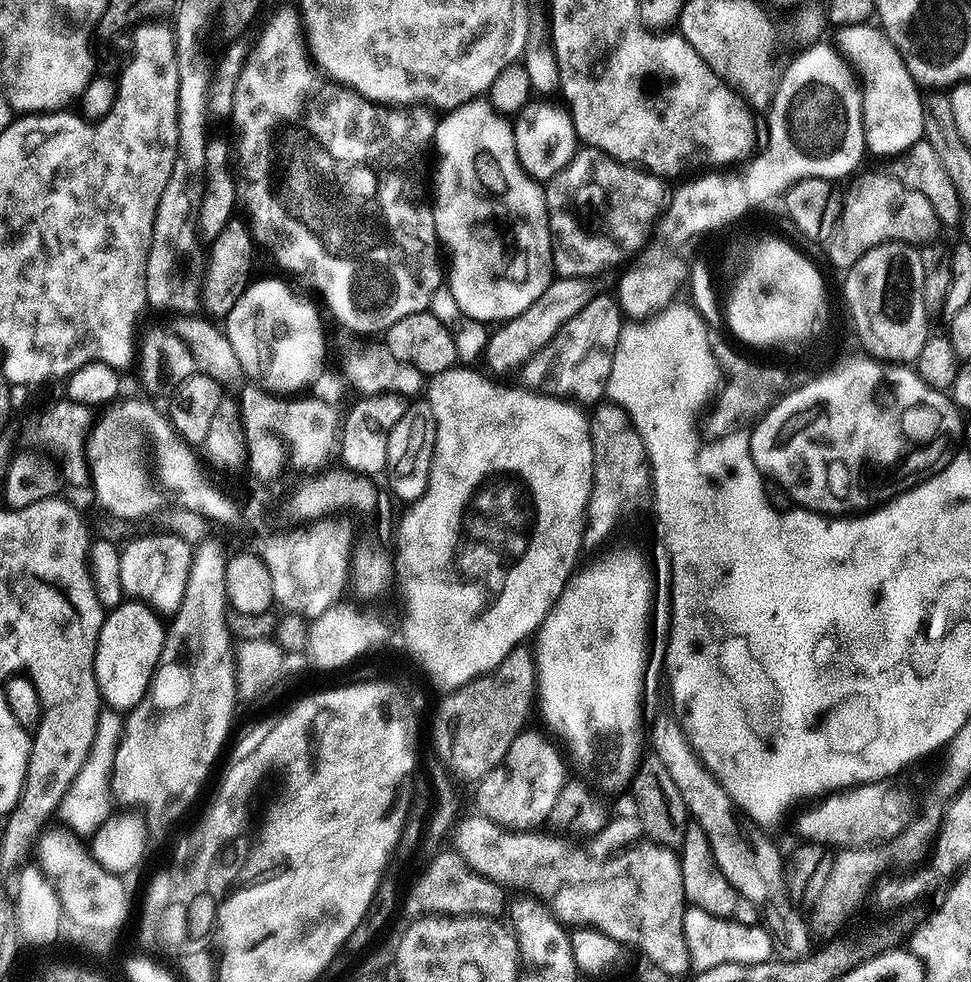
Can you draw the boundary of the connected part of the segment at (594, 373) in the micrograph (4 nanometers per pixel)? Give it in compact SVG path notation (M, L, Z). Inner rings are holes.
M601 294L586 302L570 322L566 322L542 346L533 354L524 367L519 369L518 376L521 376L523 387L530 388L534 392L543 392L545 396L559 396L565 400L571 400L580 406L595 406L605 399L607 380L610 378L611 363L614 361L615 347L618 346L619 332L622 325L622 313L620 305L611 295Z

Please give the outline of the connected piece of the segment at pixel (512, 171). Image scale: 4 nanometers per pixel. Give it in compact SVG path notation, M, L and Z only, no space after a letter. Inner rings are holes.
M477 98L466 102L462 106L453 108L443 113L444 121L441 119L436 125L436 135L434 137L434 148L440 155L440 161L436 164L436 192L434 188L434 199L432 200L432 213L434 214L434 226L436 227L436 237L441 245L452 255L452 269L449 267L446 272L446 287L454 294L454 302L458 302L461 313L467 319L489 322L503 322L513 320L518 314L522 314L533 302L550 286L554 279L554 269L552 266L552 231L548 225L548 207L544 197L545 185L541 181L535 180L528 173L528 169L520 162L520 155L516 153L516 143L514 142L513 121L503 112L497 111L496 105L484 98Z

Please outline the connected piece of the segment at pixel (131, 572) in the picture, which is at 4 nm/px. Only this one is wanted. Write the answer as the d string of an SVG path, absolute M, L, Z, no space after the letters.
M159 530L153 533L153 536L140 536L120 548L122 590L125 597L147 604L157 614L174 614L178 606L182 606L186 594L194 548L179 536Z

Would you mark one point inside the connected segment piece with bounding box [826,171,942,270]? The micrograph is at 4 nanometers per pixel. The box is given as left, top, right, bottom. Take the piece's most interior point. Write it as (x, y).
(878, 209)

